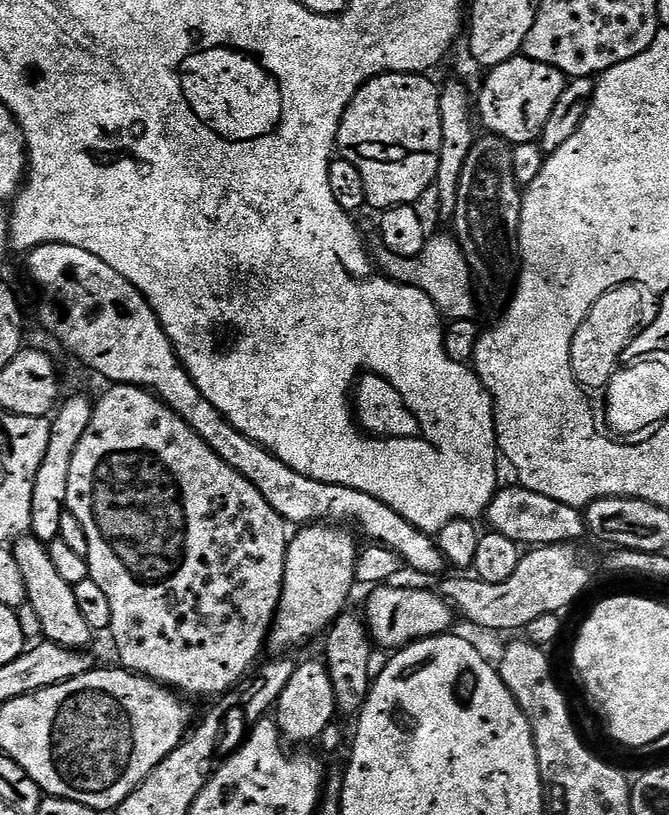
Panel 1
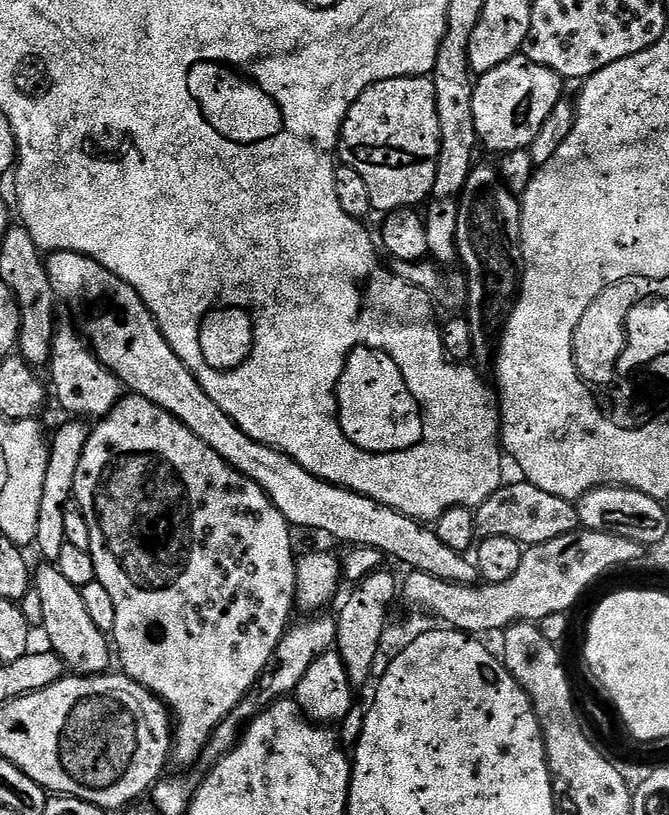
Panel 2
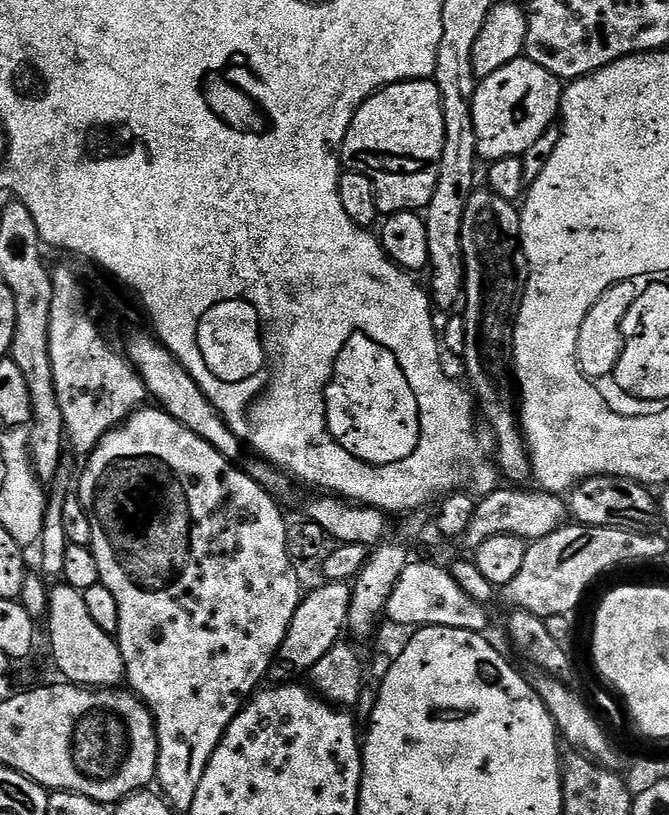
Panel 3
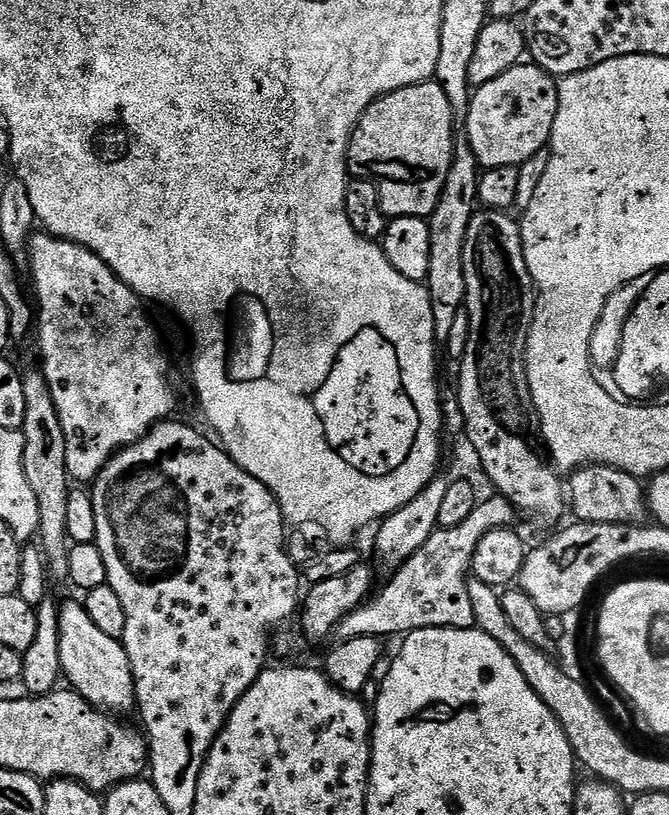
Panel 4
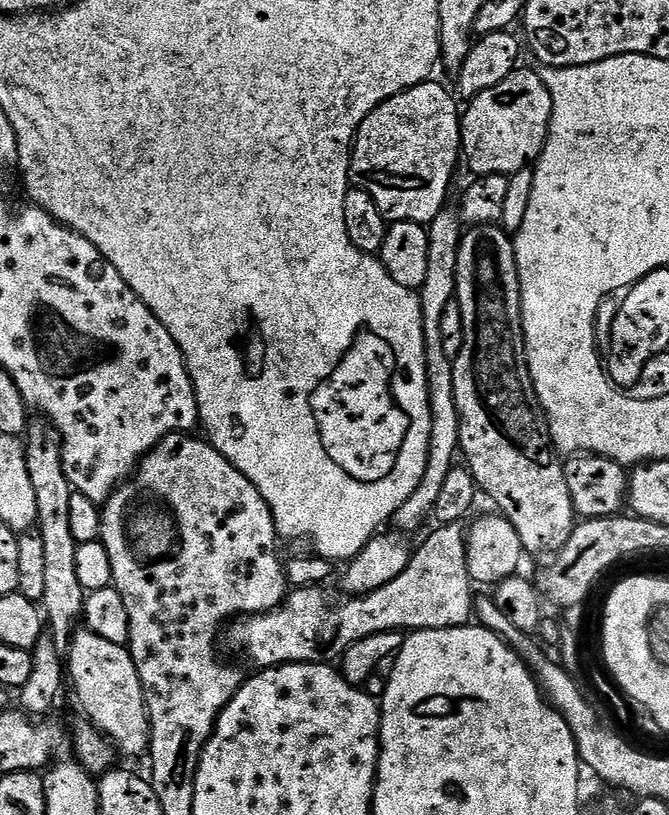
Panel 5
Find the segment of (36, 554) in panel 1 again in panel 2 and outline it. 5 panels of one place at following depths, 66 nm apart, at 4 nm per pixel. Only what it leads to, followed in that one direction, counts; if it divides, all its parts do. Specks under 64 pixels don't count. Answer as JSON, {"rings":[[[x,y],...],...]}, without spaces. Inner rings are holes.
{"rings":[[[44,562],[41,565],[41,568],[37,567],[34,572],[34,589],[42,601],[42,622],[44,624],[42,632],[48,635],[47,647],[63,660],[65,669],[71,670],[73,673],[81,676],[98,676],[107,673],[109,671],[108,663],[111,660],[113,663],[114,652],[110,647],[109,637],[102,630],[98,630],[98,626],[94,626],[94,621],[90,619],[90,613],[82,602],[80,589],[70,582],[66,582],[66,578],[62,578],[60,571],[51,563]]]}

